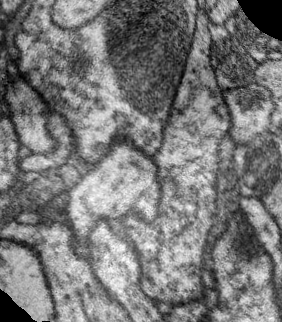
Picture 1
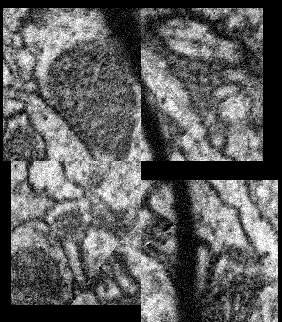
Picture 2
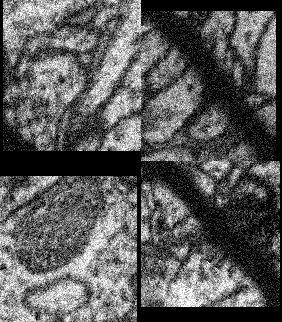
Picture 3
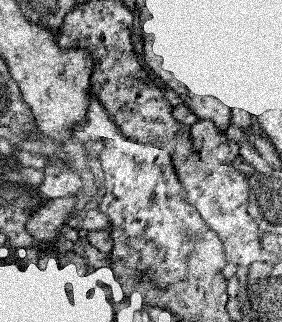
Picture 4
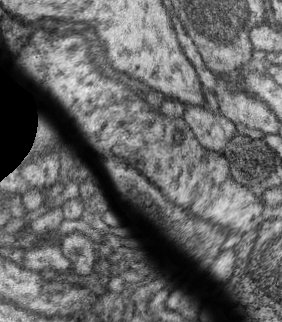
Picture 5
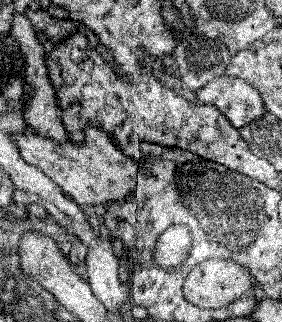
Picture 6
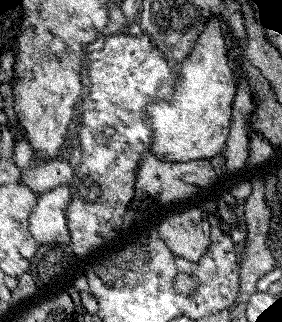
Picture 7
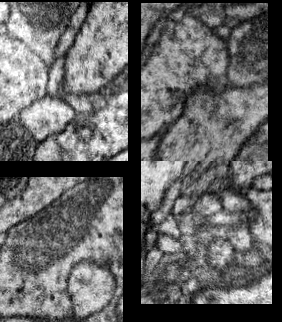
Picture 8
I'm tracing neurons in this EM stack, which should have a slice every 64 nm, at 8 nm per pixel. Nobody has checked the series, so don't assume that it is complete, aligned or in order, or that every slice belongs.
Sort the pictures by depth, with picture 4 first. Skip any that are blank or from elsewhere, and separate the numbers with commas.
4, 5, 8, 7, 2, 6, 1, 3

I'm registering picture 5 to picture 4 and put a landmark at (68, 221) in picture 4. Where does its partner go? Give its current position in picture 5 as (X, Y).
(95, 231)

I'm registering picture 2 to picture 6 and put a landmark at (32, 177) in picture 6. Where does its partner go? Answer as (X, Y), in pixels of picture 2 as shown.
(230, 192)

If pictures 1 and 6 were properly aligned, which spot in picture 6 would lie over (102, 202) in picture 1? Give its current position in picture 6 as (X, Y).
(84, 179)

